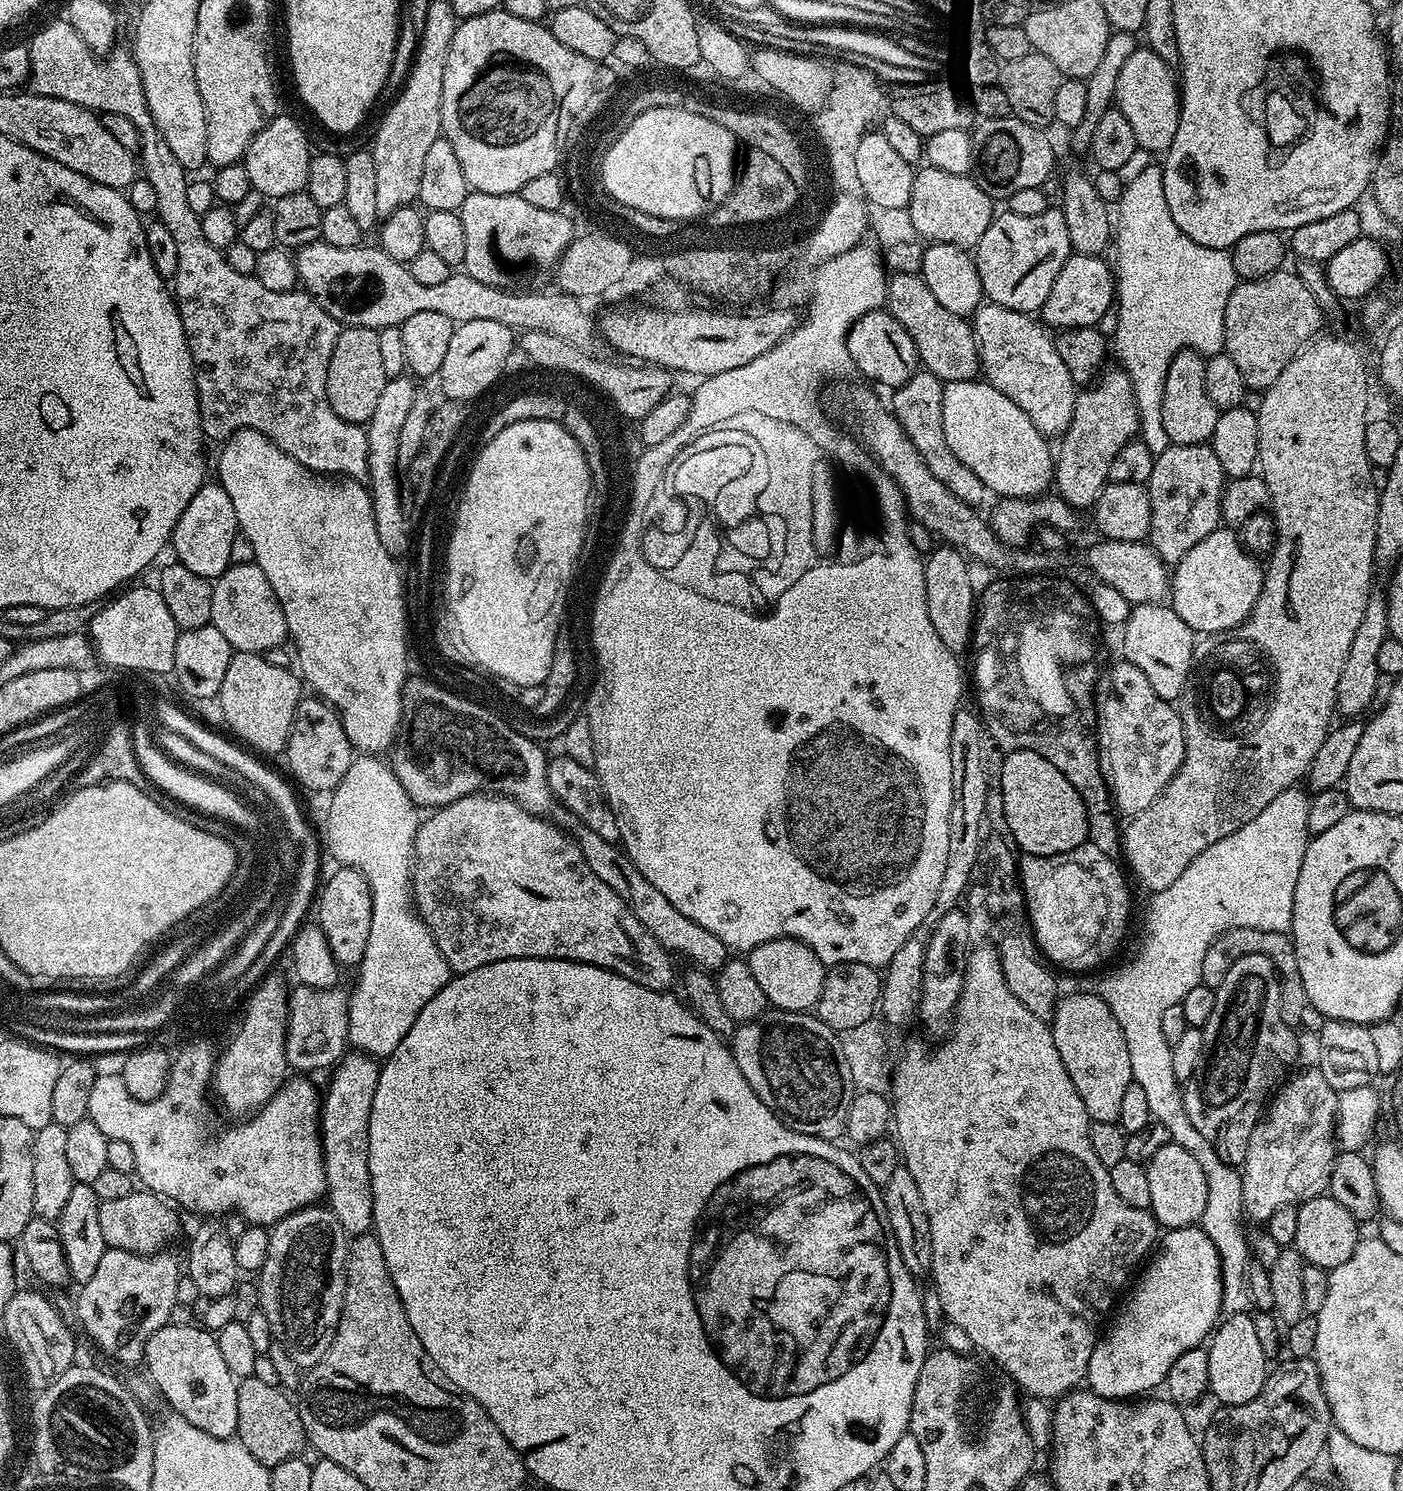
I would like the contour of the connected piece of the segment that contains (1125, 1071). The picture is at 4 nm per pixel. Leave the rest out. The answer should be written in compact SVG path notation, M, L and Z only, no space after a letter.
M1095 991L1072 992L1057 1002L1056 1013L1050 1016L1050 1027L1054 1046L1058 1046L1058 1054L1062 1058L1062 1066L1066 1066L1066 1074L1070 1074L1070 1082L1074 1082L1078 1090L1078 1098L1082 1098L1082 1106L1086 1106L1089 1121L1115 1124L1126 1086L1130 1086L1134 1081L1130 1050L1124 1048L1126 1034L1122 1034L1122 1026L1118 1026L1118 1018L1114 1018L1110 1006Z

